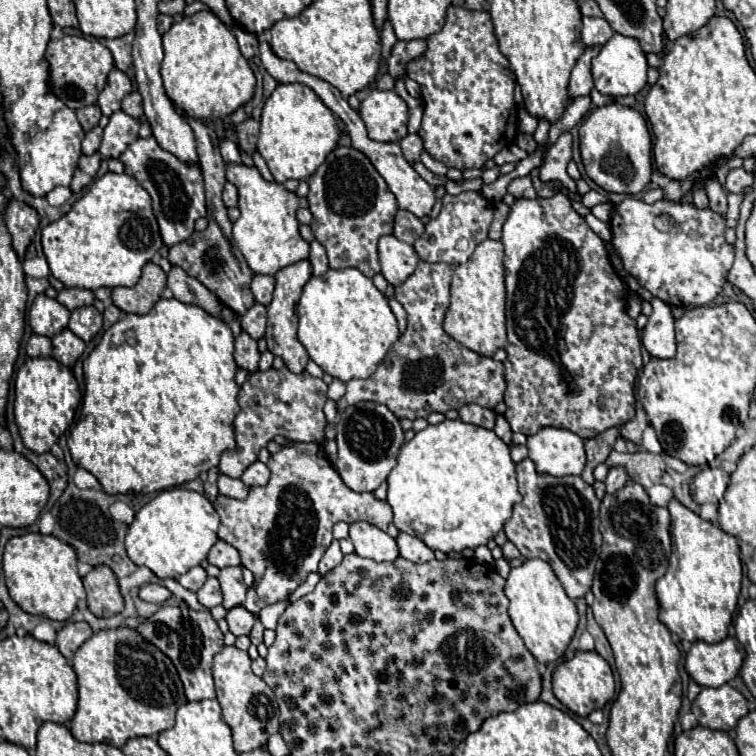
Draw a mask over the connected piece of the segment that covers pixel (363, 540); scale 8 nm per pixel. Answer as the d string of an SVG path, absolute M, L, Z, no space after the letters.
M368 522L350 524L350 540L356 548L356 554L362 558L376 562L394 562L398 558L396 540Z

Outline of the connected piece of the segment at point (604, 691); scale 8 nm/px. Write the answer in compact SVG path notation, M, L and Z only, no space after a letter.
M576 652L572 660L562 662L552 676L552 684L554 684L554 696L576 716L586 718L592 710L600 710L606 706L606 702L614 696L616 692L616 684L614 684L614 676L612 670L608 666L606 660L602 660L602 656L598 656L596 652Z

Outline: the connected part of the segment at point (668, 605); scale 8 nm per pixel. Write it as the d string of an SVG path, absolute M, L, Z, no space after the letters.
M676 498L668 502L668 512L672 516L670 534L676 546L676 562L670 562L666 574L656 582L660 604L658 618L680 640L722 642L728 636L742 584L738 542L734 536L722 532L720 526L702 520Z

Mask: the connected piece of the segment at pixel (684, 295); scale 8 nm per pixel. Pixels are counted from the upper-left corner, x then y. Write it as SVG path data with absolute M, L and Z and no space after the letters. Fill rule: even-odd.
M626 198L622 204L614 206L610 228L612 244L626 272L636 276L638 282L662 302L680 308L704 306L722 292L734 262L734 248L724 240L724 218L710 208L698 210L692 204L674 204L666 200L646 204ZM658 218L662 218L660 228L656 226Z

